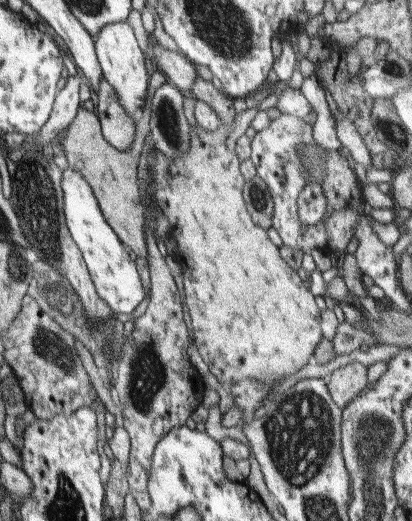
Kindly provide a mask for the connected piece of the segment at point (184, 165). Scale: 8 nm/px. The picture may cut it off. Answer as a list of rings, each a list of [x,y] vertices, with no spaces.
[[[257,106],[246,109],[235,116],[233,124],[221,124],[216,131],[208,131],[198,124],[191,128],[191,145],[183,156],[169,160],[155,150],[154,165],[149,165],[153,177],[150,185],[155,188],[154,202],[168,217],[172,226],[169,232],[178,242],[178,251],[173,256],[182,268],[195,344],[210,373],[225,388],[246,379],[270,385],[295,375],[313,358],[316,346],[324,337],[321,310],[310,293],[308,281],[286,263],[280,249],[270,241],[267,230],[252,220],[245,205],[245,180],[234,149],[236,140],[245,134],[258,111]]]

